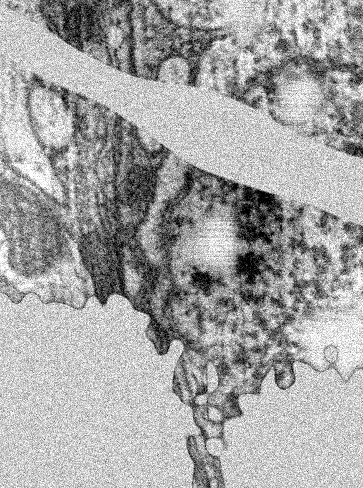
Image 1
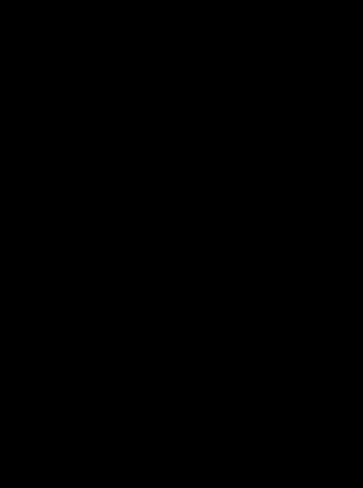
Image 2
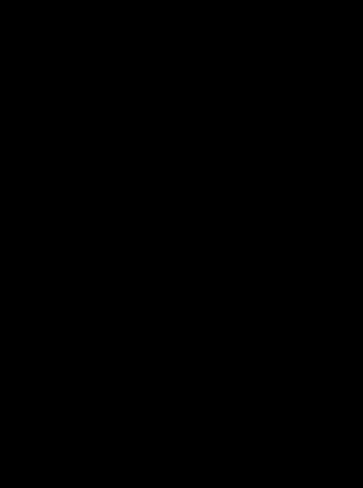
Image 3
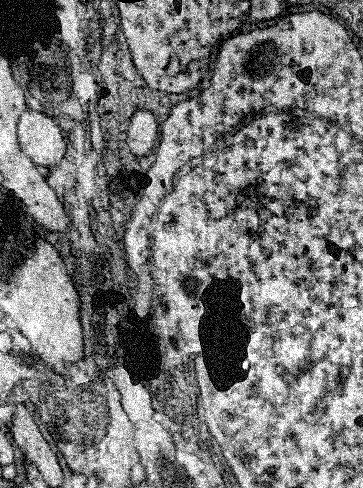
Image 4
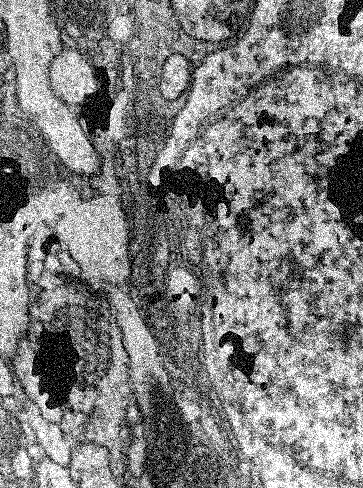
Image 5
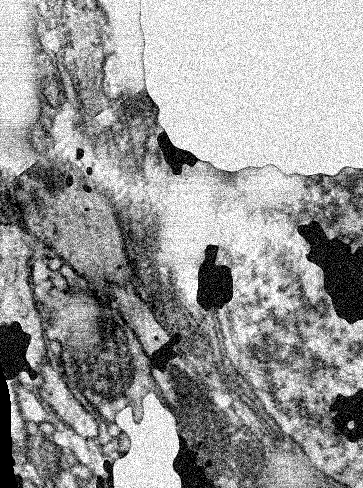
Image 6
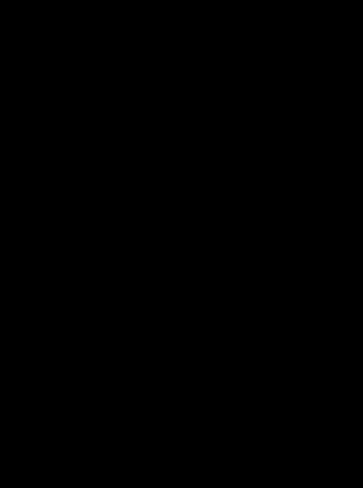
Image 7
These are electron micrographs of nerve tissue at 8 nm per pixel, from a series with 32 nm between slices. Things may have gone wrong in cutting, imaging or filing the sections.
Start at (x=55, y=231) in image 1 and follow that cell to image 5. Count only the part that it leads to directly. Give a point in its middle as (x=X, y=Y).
(x=84, y=211)

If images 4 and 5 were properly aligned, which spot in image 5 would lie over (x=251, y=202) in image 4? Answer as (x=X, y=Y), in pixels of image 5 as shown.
(x=310, y=145)

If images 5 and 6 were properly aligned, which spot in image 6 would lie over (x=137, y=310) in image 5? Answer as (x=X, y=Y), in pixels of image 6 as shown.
(x=150, y=311)

